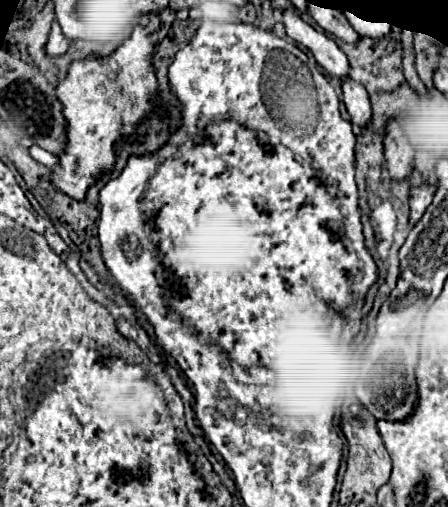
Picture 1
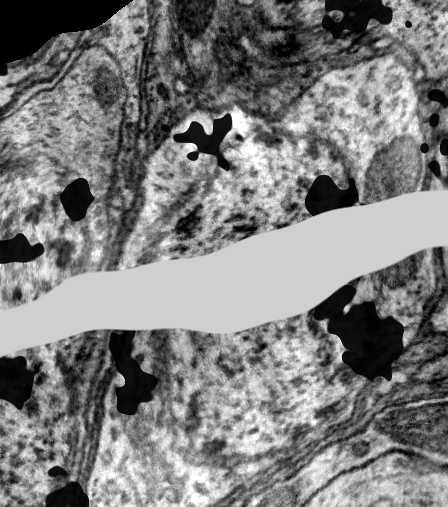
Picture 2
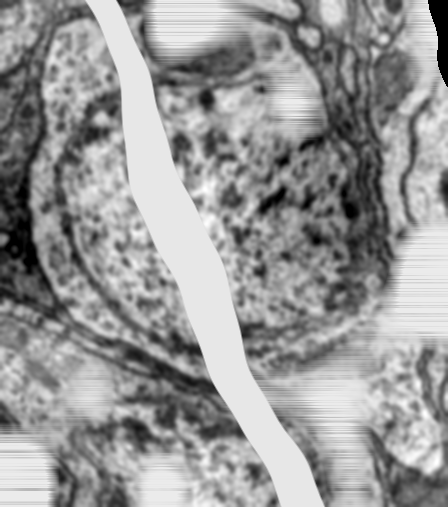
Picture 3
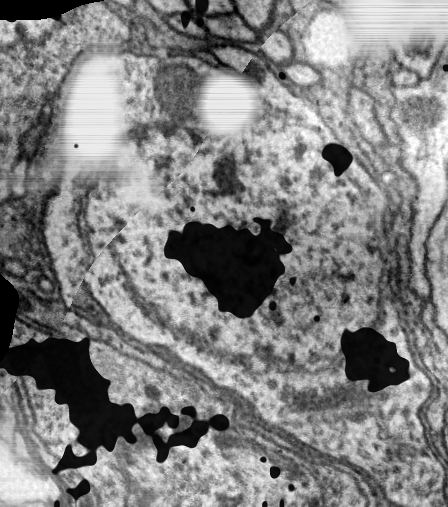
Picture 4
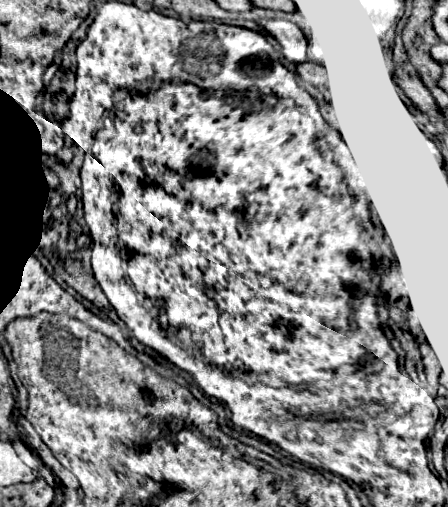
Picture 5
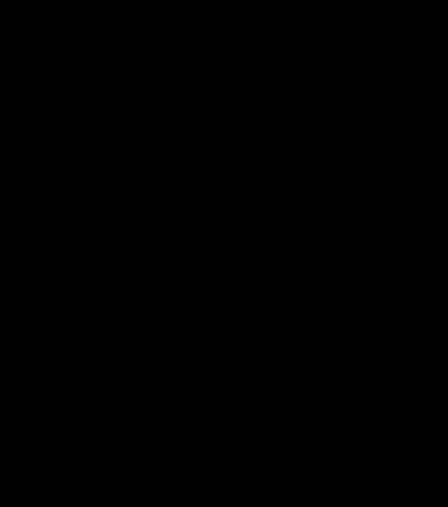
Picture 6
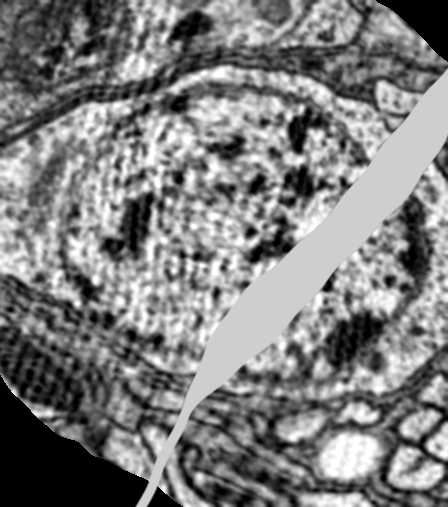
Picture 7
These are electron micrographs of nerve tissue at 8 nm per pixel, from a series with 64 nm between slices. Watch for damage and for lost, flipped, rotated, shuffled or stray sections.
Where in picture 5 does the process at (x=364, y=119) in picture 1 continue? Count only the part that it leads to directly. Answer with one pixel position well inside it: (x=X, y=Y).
(x=316, y=75)

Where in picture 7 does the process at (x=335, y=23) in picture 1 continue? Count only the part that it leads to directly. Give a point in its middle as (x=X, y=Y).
(x=413, y=428)

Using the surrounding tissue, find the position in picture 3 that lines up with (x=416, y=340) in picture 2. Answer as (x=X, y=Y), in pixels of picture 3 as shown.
(x=313, y=66)

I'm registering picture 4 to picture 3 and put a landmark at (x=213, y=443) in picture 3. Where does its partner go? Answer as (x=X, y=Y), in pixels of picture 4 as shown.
(x=226, y=452)

